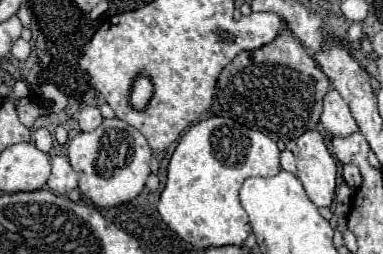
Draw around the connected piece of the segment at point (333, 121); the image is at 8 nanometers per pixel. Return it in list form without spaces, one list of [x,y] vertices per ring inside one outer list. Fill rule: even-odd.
[[[334,88],[328,90],[328,94],[324,96],[324,110],[322,110],[320,122],[326,128],[326,132],[330,132],[336,138],[346,138],[358,132],[358,124],[352,118],[348,104],[342,100],[342,96]]]

